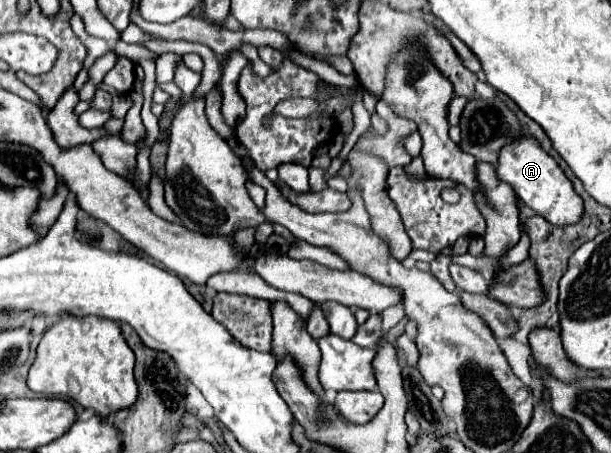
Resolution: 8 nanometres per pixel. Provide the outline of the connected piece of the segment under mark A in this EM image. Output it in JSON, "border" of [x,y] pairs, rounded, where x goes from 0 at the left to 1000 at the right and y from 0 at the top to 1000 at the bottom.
{"border":[[[856,300],[853,309],[823,322],[810,375],[813,375],[813,393],[836,406],[843,428],[853,437],[859,455],[876,464],[902,494],[925,499],[925,494],[941,494],[944,481],[951,481],[954,442],[938,419],[938,406],[921,384],[915,362],[885,327],[885,318],[872,300]]]}

